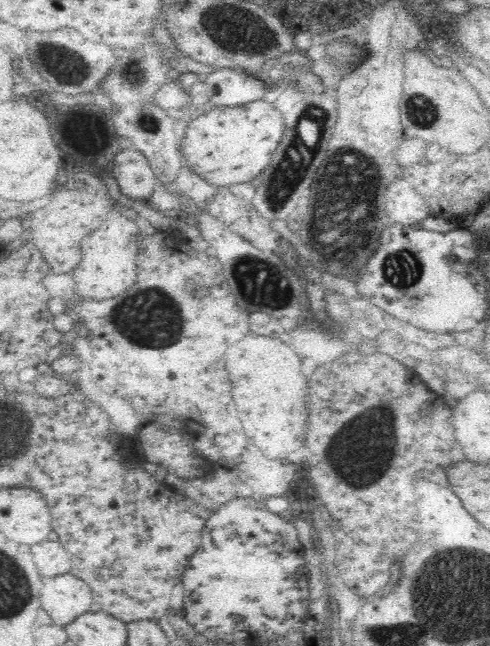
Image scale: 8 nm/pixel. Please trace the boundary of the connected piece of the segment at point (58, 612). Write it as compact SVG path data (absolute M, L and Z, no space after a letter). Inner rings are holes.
M69 572L60 578L44 578L39 606L44 620L65 626L90 608L90 588Z

